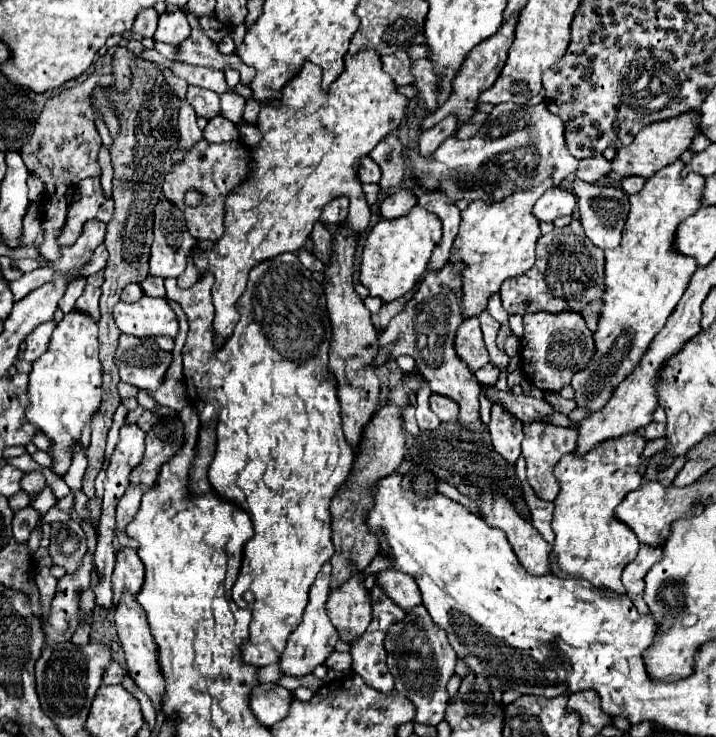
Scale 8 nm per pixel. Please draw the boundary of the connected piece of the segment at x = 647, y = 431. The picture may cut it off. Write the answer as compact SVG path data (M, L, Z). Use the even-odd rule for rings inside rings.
M651 422L651 424L643 426L643 428L639 428L637 432L639 432L643 438L647 438L647 440L657 440L657 438L665 436L665 432L667 432L667 426L665 426L665 424L657 424L657 422Z

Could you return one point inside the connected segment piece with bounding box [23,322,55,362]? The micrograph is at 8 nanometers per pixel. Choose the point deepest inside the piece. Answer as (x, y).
(37, 342)

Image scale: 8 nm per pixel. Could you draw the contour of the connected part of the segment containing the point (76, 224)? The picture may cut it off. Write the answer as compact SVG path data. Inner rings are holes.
M87 178L83 182L79 182L79 192L81 198L69 206L67 212L67 224L63 228L63 234L59 236L59 244L73 244L83 228L83 224L91 218L95 218L95 212L99 210L99 206L105 202L105 194L101 188L101 178Z

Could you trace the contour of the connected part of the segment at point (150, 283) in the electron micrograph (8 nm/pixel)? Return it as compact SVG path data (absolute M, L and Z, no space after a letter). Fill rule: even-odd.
M147 276L141 282L141 288L147 296L165 296L165 280L163 278L155 278L155 276Z

